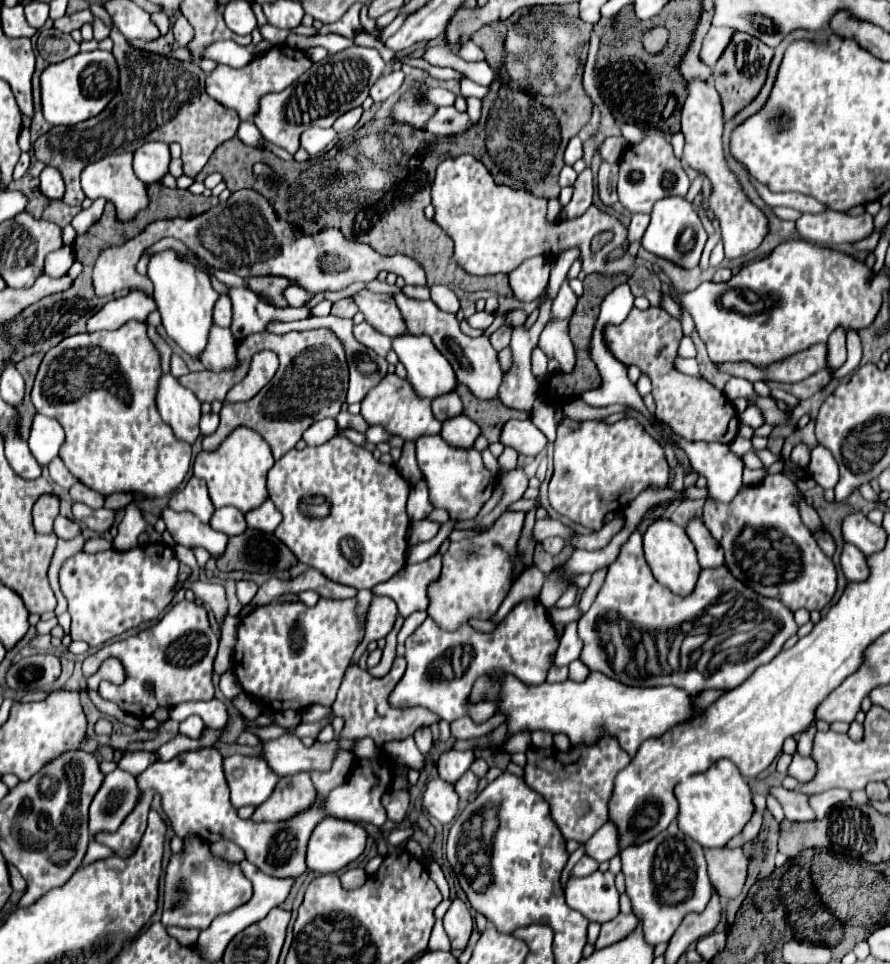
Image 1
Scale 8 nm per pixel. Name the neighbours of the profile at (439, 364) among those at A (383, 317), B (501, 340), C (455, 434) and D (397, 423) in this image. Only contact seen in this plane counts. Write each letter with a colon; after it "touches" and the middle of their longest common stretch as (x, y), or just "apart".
A: touches (398, 335)
B: apart
C: apart
D: touches (417, 392)

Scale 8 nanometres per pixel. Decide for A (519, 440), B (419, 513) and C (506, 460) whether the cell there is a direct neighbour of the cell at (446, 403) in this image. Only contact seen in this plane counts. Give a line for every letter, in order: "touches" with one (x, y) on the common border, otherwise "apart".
A: apart
B: apart
C: apart

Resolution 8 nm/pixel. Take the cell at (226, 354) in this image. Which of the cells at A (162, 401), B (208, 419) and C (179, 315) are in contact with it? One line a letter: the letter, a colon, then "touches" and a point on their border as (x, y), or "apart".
A: apart
B: apart
C: touches (207, 342)

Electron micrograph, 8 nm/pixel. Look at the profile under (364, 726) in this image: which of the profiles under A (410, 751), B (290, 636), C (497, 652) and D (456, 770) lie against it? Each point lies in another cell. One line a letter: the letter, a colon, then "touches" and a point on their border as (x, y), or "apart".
A: touches (394, 740)
B: touches (340, 684)
C: touches (410, 705)
D: apart

